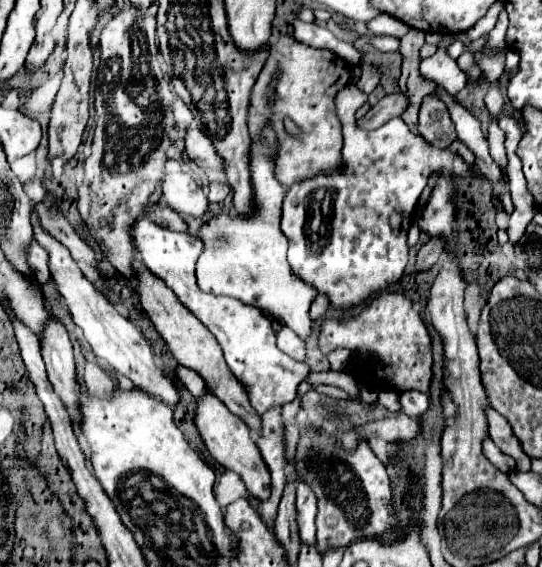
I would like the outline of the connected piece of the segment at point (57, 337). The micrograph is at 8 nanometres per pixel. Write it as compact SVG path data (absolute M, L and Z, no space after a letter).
M54 316L54 322L46 326L46 338L42 338L42 358L46 362L48 378L54 386L54 390L60 394L62 402L66 404L70 416L74 434L78 440L82 438L80 432L80 414L78 414L78 398L76 398L76 370L74 370L74 358L72 358L72 342L68 338L68 332L64 324Z

